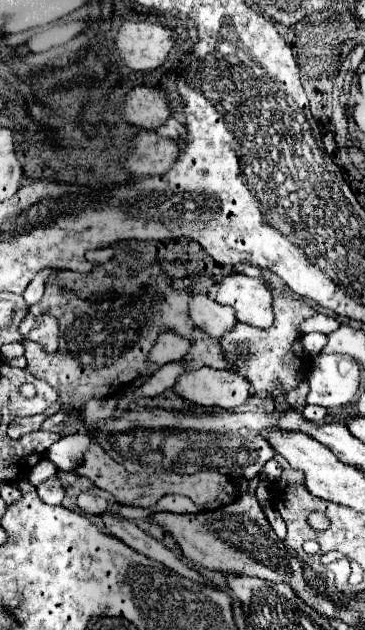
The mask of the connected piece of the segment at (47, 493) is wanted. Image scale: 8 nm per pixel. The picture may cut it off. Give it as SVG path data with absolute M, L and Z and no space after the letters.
M47 479L47 481L43 481L41 485L37 485L37 493L39 493L41 501L47 503L47 505L61 505L61 499L65 497L59 479Z

